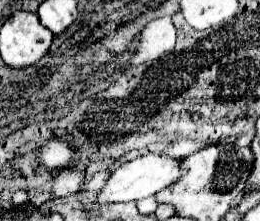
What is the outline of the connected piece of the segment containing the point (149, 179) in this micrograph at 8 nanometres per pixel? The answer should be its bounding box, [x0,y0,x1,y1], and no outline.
[97,153,179,205]

